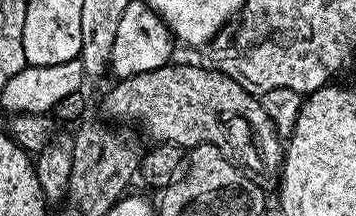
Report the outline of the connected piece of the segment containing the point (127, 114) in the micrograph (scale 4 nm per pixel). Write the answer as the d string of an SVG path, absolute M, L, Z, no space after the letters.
M168 63L157 67L157 71L145 71L118 80L115 86L104 95L103 102L99 105L104 119L107 121L136 121L152 137L151 141L155 143L167 142L182 147L212 145L225 154L232 152L231 129L243 129L235 141L236 154L234 153L234 156L237 158L238 164L252 178L278 178L283 167L285 145L279 132L273 127L269 115L265 115L262 100L256 94L245 91L245 87L241 87L231 77L226 77L214 67L202 69L199 65L175 64Z

